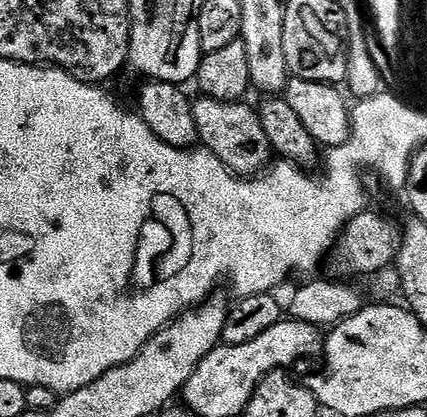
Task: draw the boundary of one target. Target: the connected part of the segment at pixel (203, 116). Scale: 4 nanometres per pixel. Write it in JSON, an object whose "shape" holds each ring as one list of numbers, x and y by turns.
{"shape":[[200,96,193,104,193,120,197,123,197,135,199,145,208,149,230,172,236,175,259,175,264,172,265,167,270,166,273,161,273,150,269,139,265,139,265,131,261,127,261,119,254,108,251,109,247,103,232,103,229,101,218,101,212,97]]}

